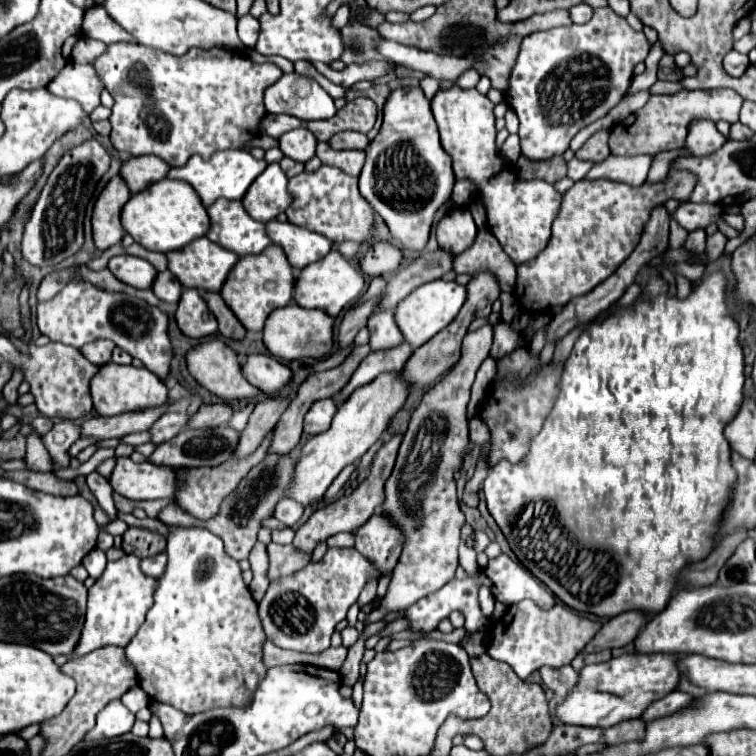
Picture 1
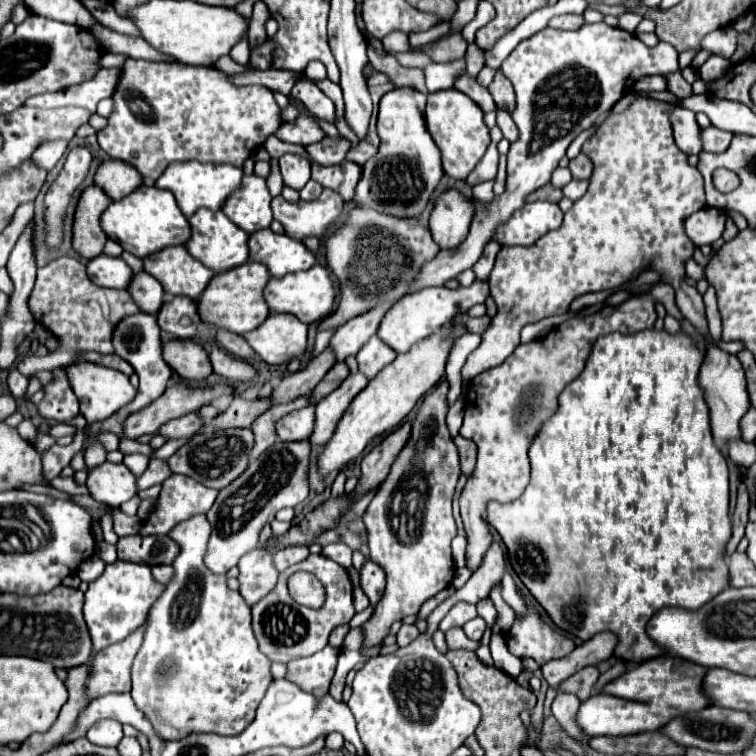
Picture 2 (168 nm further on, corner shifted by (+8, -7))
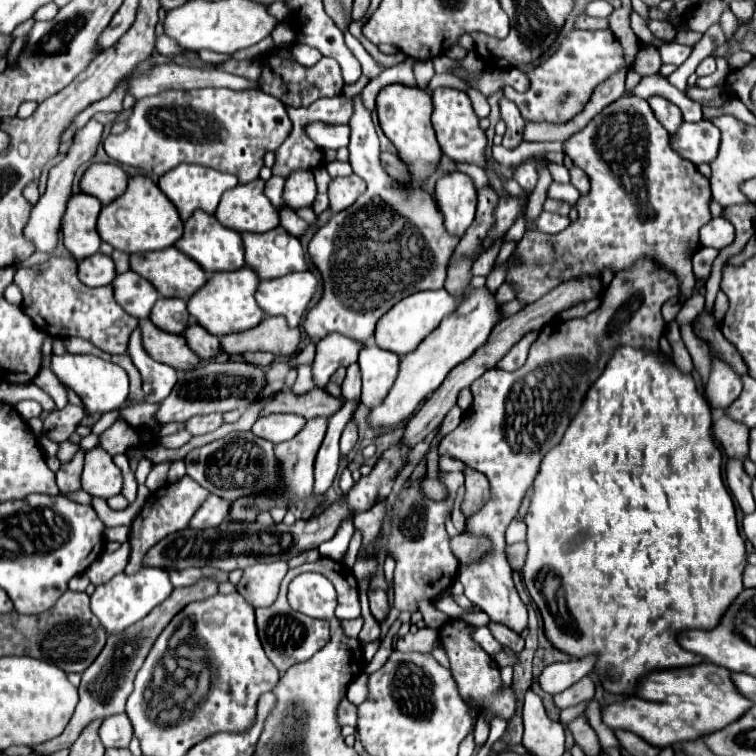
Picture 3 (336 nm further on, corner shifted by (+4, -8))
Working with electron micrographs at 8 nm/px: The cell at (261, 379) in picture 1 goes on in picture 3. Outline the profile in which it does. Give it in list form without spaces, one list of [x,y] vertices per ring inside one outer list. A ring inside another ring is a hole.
[[[190,325],[184,333],[190,349],[194,349],[196,355],[200,355],[200,359],[204,361],[214,361],[222,349],[220,349],[220,339],[216,335],[210,335],[204,327],[200,325]]]

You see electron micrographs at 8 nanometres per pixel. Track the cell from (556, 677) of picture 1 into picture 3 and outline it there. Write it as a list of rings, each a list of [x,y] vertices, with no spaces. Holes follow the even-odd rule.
[[[580,715],[580,717],[572,719],[566,727],[568,727],[568,731],[572,733],[576,745],[578,745],[586,755],[598,755],[598,753],[600,753],[598,735],[596,735],[596,731],[590,727],[586,715]]]

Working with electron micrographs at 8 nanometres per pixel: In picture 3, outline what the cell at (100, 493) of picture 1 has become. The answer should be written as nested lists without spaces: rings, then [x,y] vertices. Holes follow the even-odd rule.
[[[136,327],[136,331],[130,337],[128,355],[130,355],[132,363],[138,367],[140,375],[142,375],[144,401],[146,403],[156,403],[156,401],[162,401],[164,397],[168,397],[168,393],[172,391],[172,387],[178,381],[178,373],[170,365],[164,365],[164,363],[154,361],[142,349],[142,333],[140,333],[140,327]]]

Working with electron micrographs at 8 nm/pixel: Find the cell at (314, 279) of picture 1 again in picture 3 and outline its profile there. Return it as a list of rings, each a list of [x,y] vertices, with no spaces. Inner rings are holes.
[[[312,271],[260,281],[256,301],[266,315],[284,315],[290,327],[300,327],[308,305],[316,295],[318,279]]]

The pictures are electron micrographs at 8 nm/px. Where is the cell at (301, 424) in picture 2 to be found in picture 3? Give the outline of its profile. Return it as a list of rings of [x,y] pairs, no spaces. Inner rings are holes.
[[[266,415],[252,425],[252,433],[272,443],[282,443],[296,437],[304,425],[306,419],[300,415]]]

